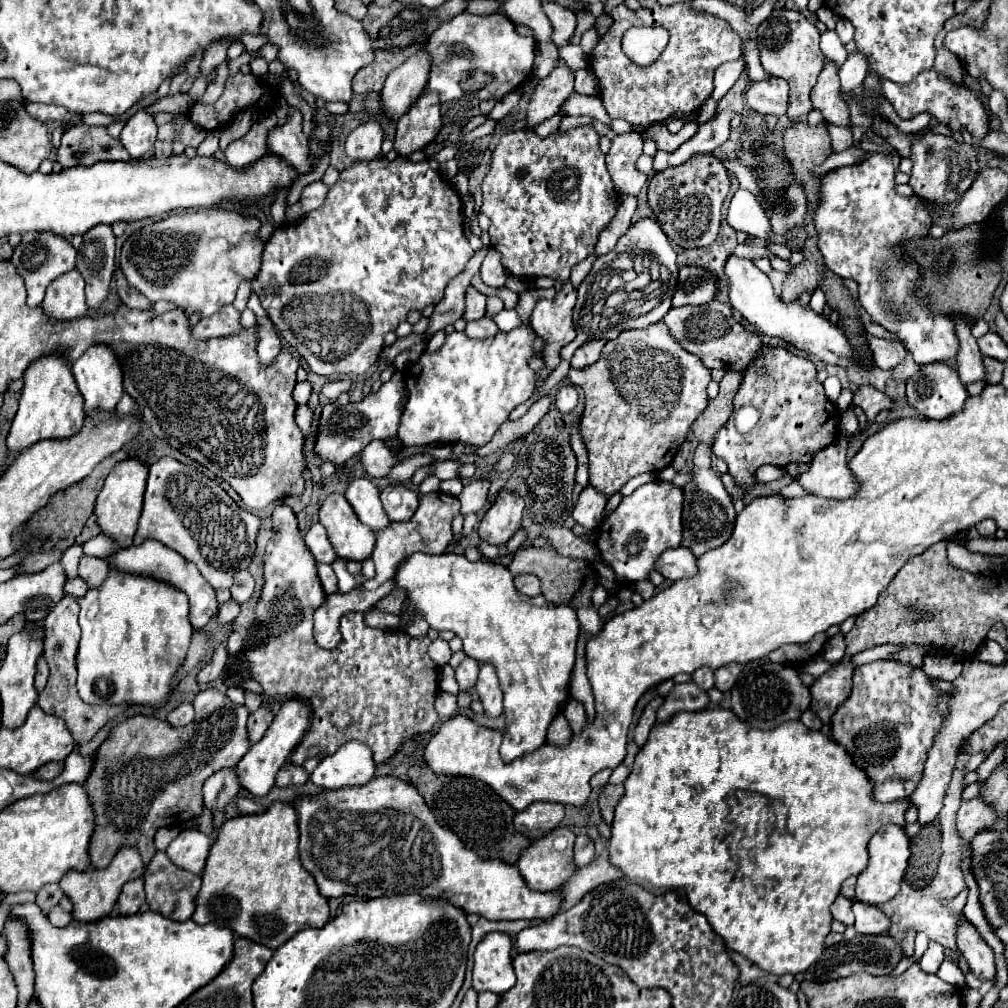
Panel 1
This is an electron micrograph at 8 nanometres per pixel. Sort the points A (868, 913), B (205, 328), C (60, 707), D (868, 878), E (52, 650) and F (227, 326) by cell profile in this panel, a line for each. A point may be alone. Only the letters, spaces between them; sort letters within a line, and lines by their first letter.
A
B F
C E
D

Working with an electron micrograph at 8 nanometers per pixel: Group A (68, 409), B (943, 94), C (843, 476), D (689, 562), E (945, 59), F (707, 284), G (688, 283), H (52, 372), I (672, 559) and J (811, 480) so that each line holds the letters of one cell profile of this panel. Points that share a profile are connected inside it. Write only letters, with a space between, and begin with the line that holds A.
A H
B
C J
D I
E
F G

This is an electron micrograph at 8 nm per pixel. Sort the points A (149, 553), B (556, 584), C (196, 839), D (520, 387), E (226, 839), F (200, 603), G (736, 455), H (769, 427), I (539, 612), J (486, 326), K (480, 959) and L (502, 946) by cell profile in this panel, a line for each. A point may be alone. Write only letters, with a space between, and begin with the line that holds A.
A F
B
C
D
E
G H
I
J
K L

